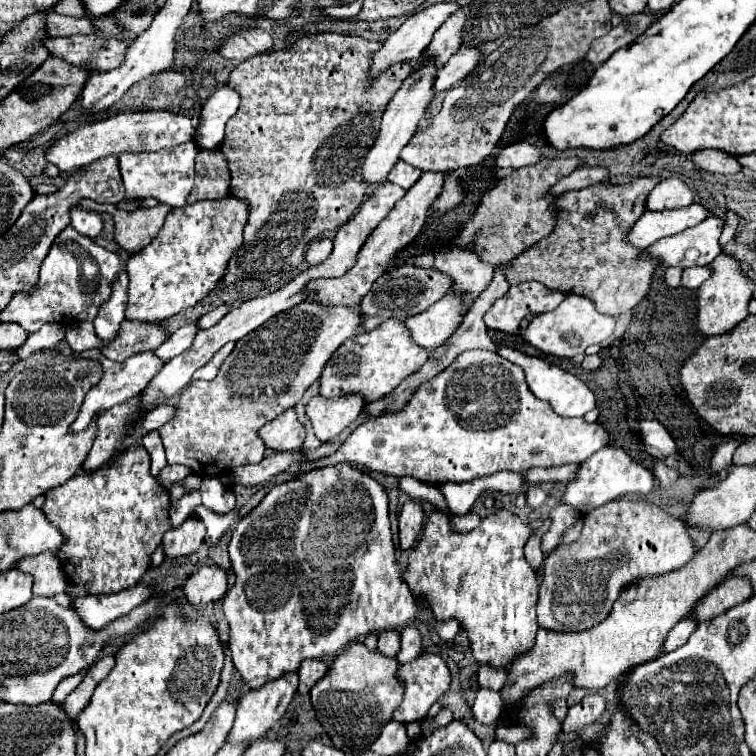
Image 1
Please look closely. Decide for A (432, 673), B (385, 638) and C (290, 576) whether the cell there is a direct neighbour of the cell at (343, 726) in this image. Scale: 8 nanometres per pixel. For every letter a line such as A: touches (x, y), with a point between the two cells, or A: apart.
A: touches (403, 690)
B: touches (384, 655)
C: touches (343, 649)

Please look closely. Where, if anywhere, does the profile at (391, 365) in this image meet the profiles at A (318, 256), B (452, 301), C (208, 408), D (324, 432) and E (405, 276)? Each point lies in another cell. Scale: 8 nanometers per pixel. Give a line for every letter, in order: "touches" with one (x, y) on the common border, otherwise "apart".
A: apart
B: touches (414, 341)
C: touches (334, 352)
D: touches (343, 395)
E: touches (383, 321)

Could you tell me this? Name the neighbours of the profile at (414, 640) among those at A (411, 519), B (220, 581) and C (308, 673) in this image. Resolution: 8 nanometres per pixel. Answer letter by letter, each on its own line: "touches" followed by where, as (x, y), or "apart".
A: apart
B: apart
C: apart

